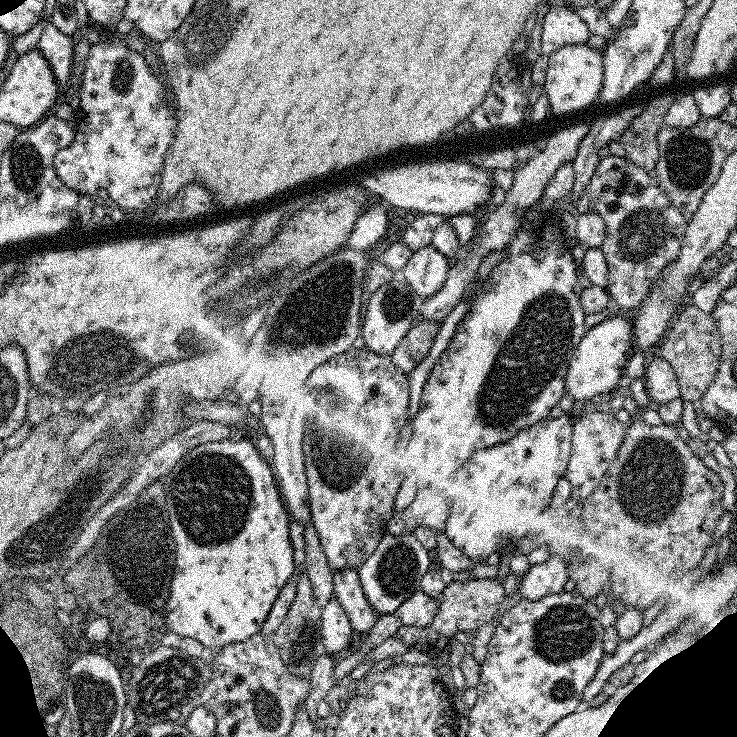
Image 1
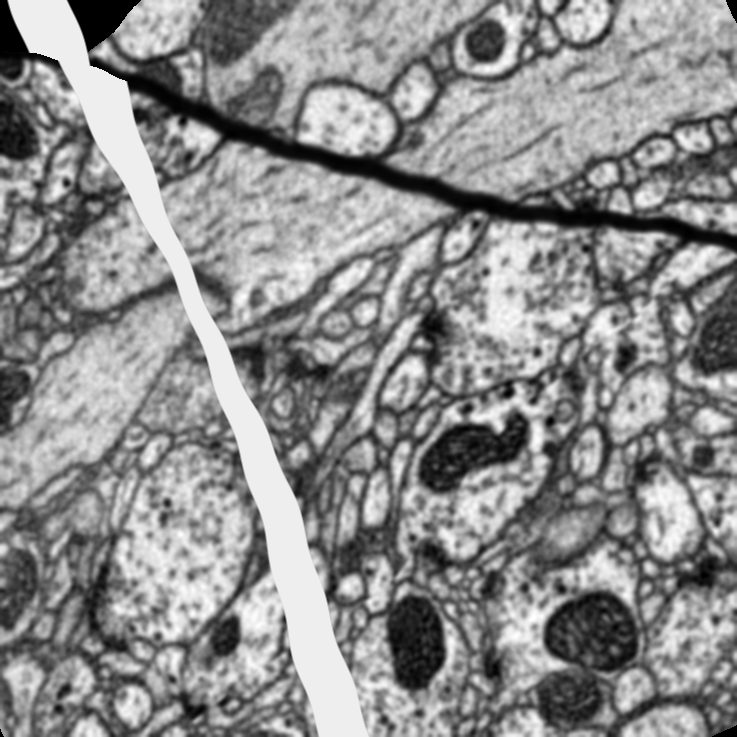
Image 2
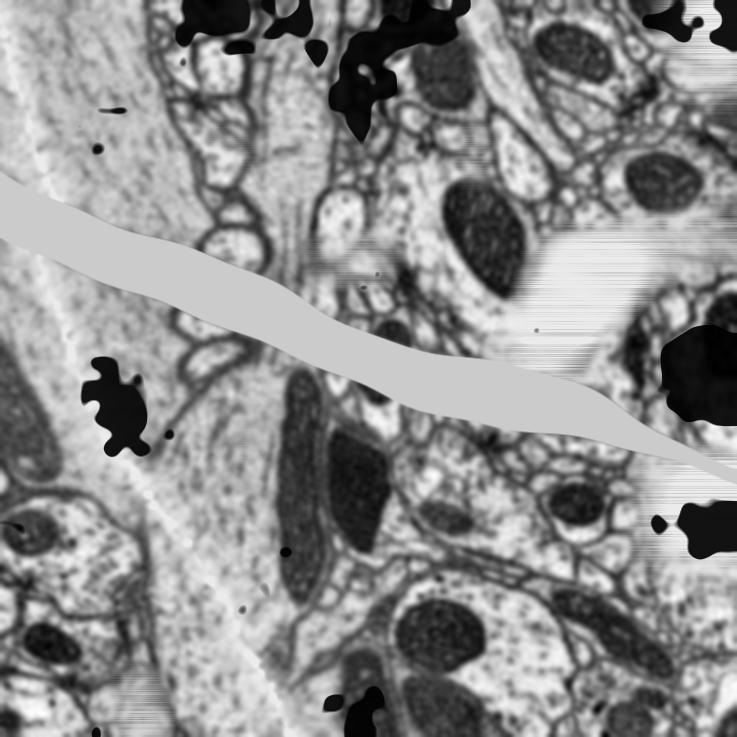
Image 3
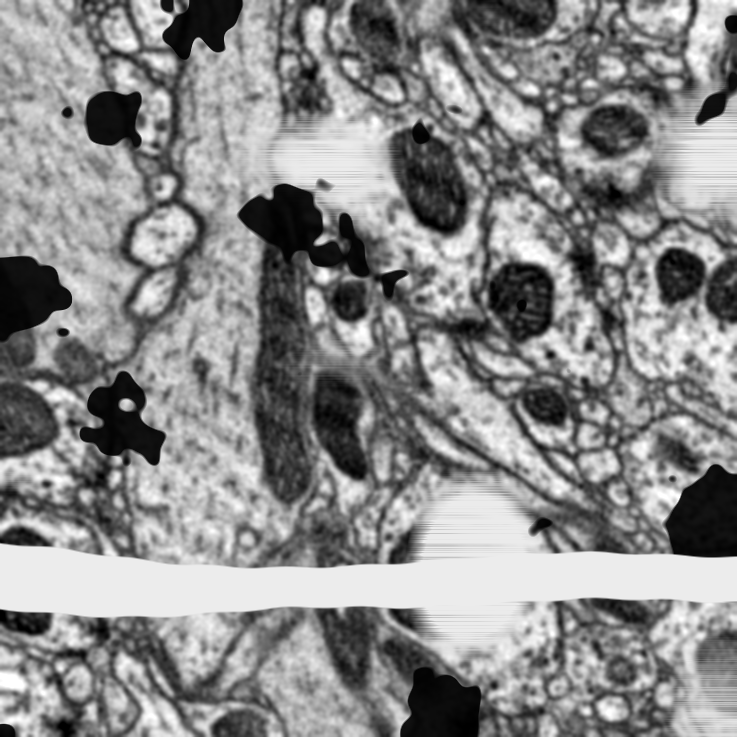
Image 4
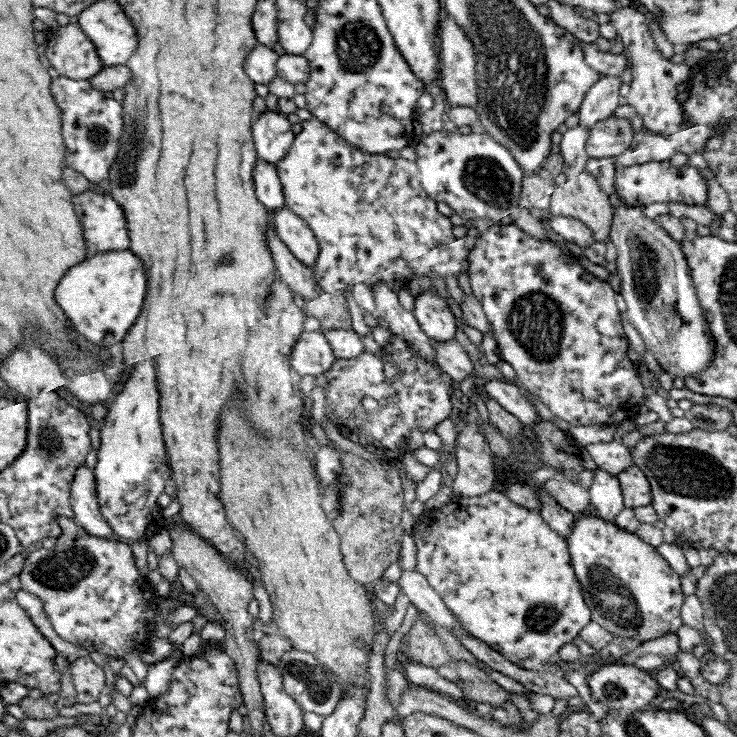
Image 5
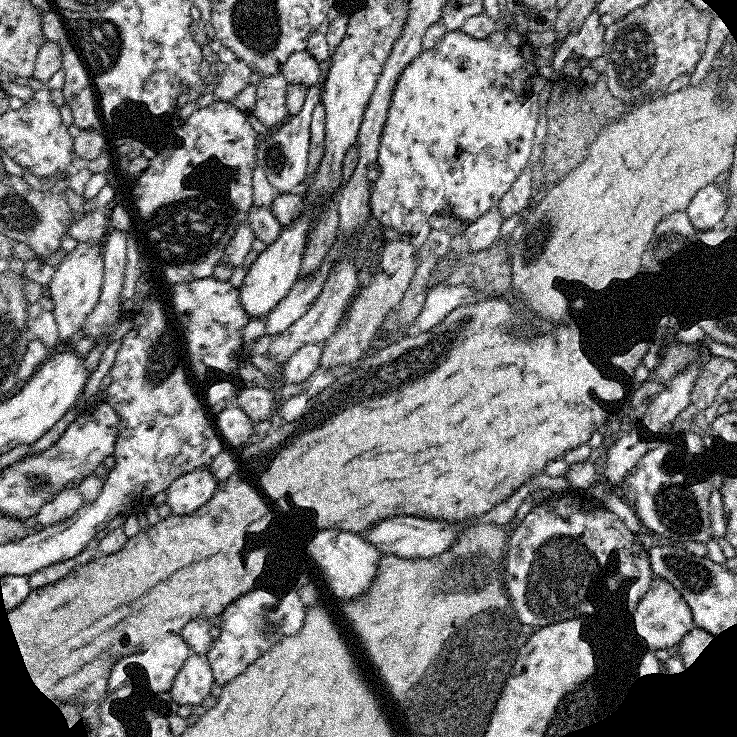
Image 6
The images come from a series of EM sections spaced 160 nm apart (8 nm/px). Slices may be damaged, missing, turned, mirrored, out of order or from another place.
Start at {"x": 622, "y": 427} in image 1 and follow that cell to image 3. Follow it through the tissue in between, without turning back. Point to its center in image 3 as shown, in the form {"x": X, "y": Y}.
{"x": 589, "y": 216}

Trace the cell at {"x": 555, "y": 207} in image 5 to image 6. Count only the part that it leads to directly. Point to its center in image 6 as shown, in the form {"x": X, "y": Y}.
{"x": 75, "y": 290}

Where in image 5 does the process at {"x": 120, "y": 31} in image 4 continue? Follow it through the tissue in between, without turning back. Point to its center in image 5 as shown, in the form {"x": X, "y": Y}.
{"x": 69, "y": 51}

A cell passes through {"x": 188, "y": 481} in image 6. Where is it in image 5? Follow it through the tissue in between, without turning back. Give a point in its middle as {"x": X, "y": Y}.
{"x": 273, "y": 138}

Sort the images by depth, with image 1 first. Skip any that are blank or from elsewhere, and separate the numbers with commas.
1, 3, 4, 6, 2, 5

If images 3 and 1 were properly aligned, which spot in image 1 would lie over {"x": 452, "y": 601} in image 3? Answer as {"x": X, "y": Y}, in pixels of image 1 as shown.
{"x": 250, "y": 493}

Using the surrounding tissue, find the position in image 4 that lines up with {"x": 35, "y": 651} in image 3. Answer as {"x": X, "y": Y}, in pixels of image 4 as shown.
{"x": 9, "y": 622}

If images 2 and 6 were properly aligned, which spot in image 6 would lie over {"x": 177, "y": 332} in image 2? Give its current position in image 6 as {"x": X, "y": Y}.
{"x": 497, "y": 318}

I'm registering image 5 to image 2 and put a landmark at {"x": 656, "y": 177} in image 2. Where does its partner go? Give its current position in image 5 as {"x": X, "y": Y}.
{"x": 294, "y": 27}

